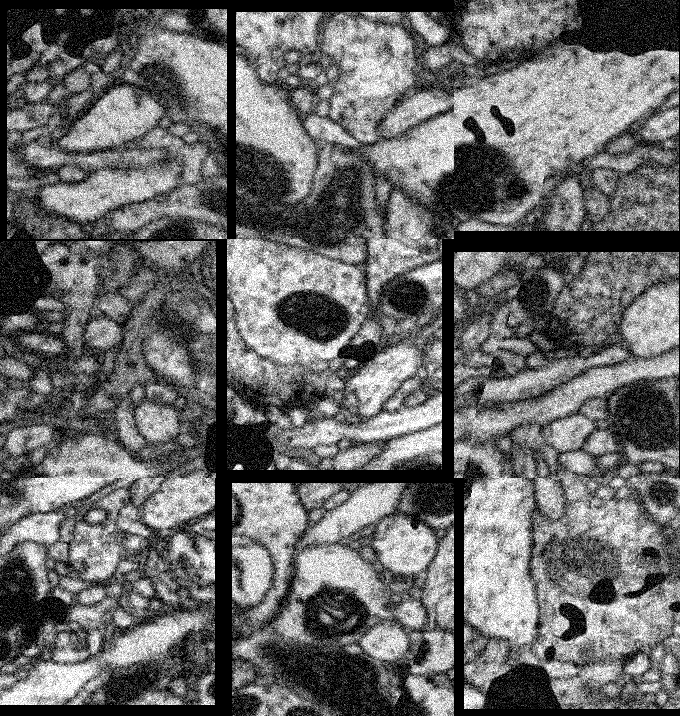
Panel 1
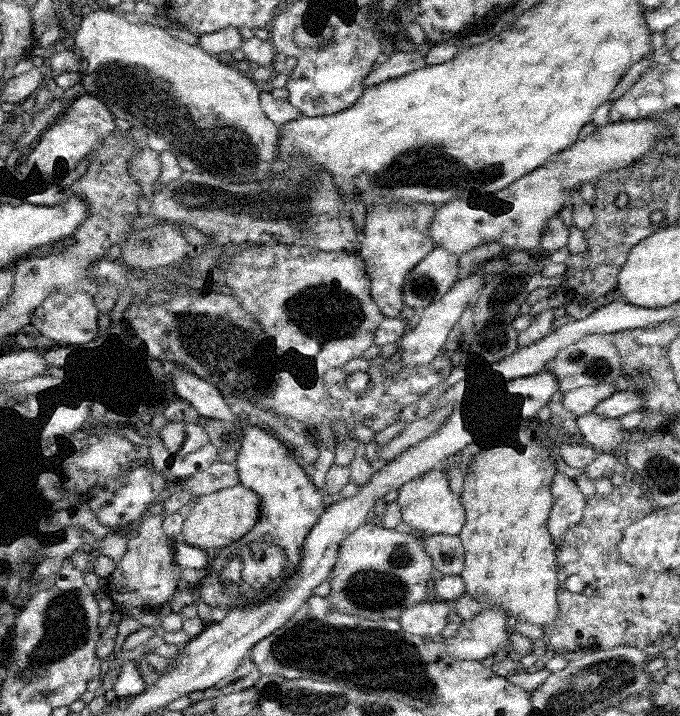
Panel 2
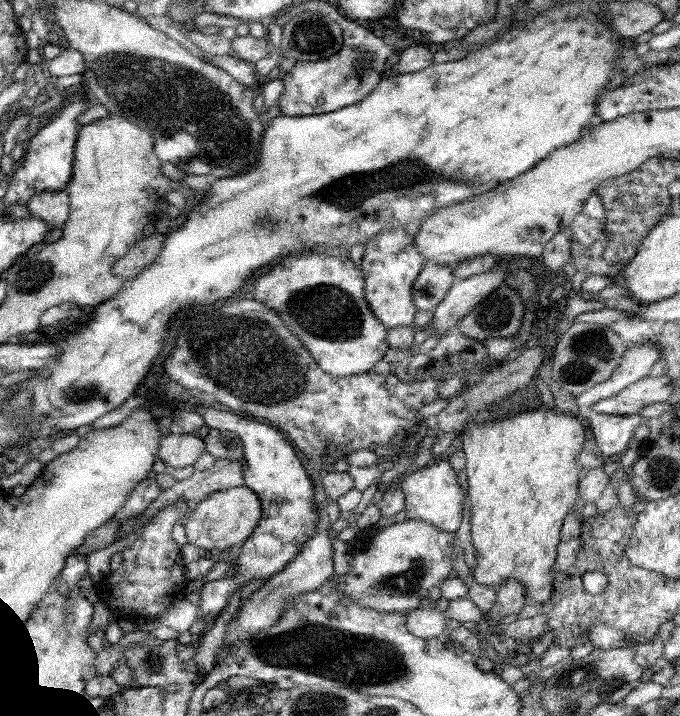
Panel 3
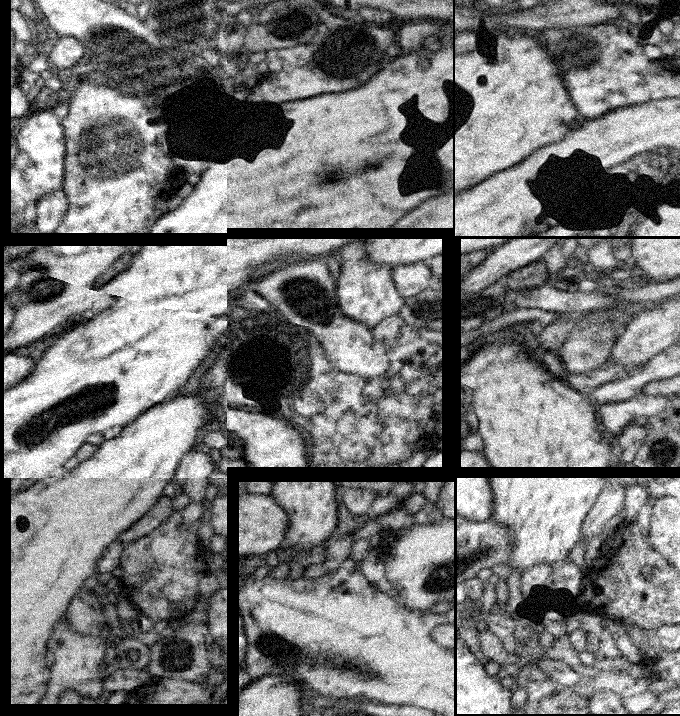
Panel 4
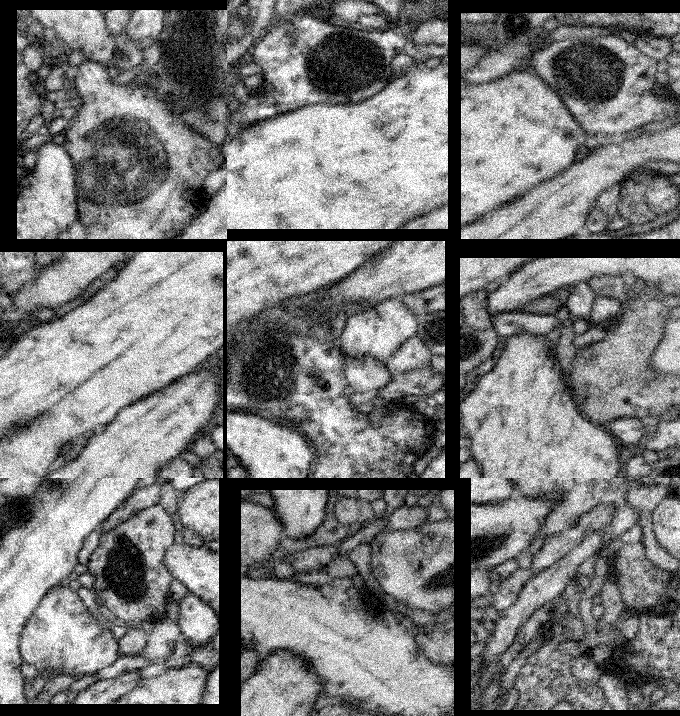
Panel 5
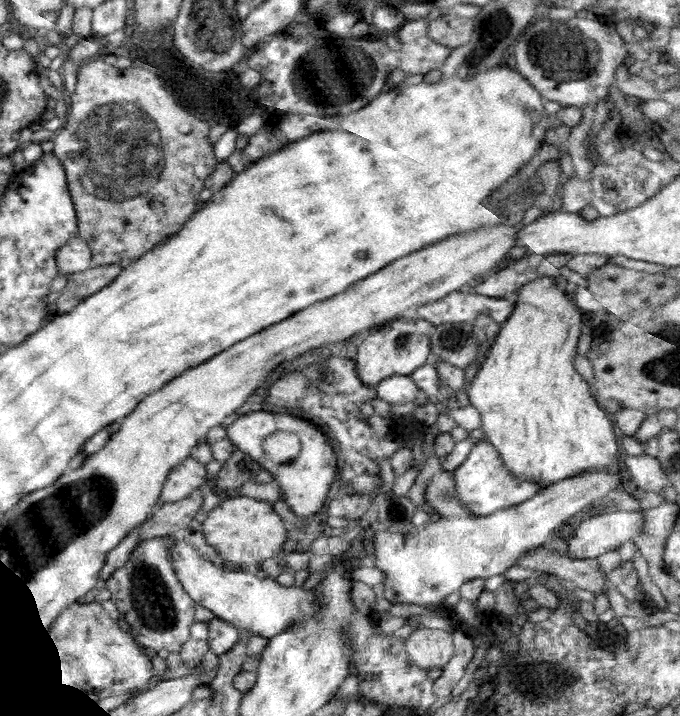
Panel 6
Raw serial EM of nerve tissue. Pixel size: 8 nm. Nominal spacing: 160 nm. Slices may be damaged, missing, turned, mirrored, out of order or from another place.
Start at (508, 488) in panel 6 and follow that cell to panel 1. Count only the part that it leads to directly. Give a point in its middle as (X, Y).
(404, 545)

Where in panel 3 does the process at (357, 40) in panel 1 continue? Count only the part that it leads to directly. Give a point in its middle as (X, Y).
(313, 88)

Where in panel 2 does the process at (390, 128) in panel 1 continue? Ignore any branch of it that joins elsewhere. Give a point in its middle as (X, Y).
(400, 64)

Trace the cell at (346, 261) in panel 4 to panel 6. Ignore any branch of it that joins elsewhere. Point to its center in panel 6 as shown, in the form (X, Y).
(395, 350)

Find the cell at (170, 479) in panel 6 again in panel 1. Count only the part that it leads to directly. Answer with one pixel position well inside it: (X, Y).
(158, 422)

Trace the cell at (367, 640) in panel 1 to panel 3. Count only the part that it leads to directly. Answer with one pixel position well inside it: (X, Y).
(429, 624)

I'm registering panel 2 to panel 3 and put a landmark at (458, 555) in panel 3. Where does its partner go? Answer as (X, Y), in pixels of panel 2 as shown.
(458, 555)

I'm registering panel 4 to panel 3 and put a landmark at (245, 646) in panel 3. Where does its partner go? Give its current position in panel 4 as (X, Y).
(267, 654)

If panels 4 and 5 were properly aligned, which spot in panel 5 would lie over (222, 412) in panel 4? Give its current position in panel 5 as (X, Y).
(205, 414)

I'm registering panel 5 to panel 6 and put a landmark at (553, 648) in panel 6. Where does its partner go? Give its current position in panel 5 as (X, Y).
(556, 634)

